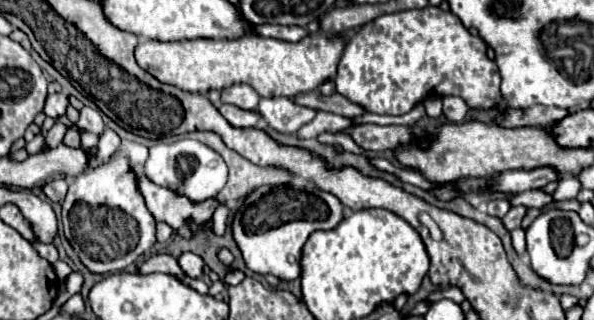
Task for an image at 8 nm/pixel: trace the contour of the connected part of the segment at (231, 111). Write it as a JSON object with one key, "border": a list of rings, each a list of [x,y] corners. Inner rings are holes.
{"border":[[[221,105],[219,107],[221,115],[235,127],[255,127],[261,121],[259,111],[247,111],[247,109],[237,109],[235,105]]]}

